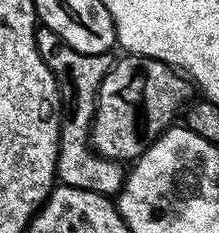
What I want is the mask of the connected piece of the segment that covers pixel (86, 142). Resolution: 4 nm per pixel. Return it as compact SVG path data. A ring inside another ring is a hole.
M39 26L35 30L35 45L53 78L57 82L61 111L59 114L59 149L55 175L58 183L65 188L93 190L102 196L118 197L123 188L125 168L118 160L100 156L91 147L91 123L95 117L95 97L99 87L109 74L113 60L106 52L81 54L73 50L53 30Z

